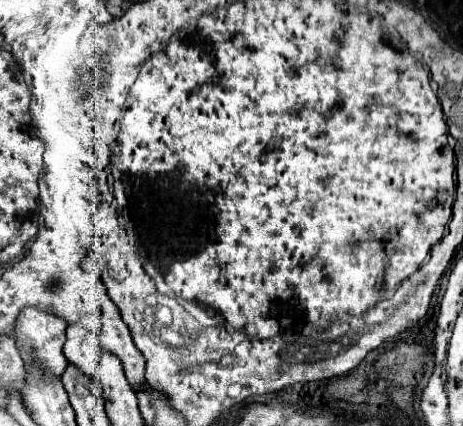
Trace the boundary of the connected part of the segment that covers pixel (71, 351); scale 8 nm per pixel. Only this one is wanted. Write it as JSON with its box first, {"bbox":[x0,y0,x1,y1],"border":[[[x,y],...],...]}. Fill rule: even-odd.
{"bbox":[63,316,101,380],"border":[[[85,316],[77,324],[67,326],[67,342],[63,346],[65,358],[91,380],[97,380],[97,352],[101,352],[99,330],[97,318]]]}

